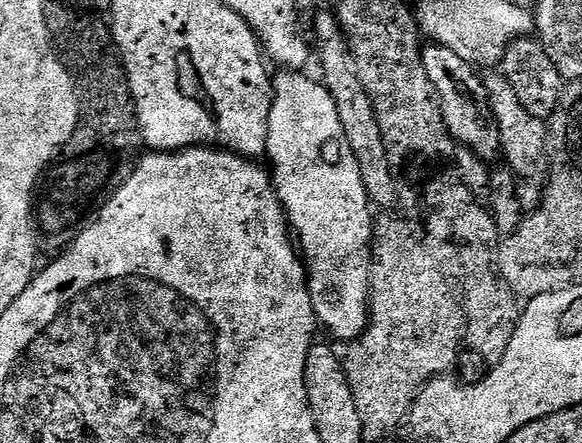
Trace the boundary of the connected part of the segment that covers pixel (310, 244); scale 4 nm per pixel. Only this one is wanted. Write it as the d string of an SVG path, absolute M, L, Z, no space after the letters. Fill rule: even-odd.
M297 70L280 74L275 80L265 147L267 160L273 163L273 188L295 233L320 323L329 324L344 342L352 342L366 326L375 212L363 186L359 162L324 83L316 84Z

